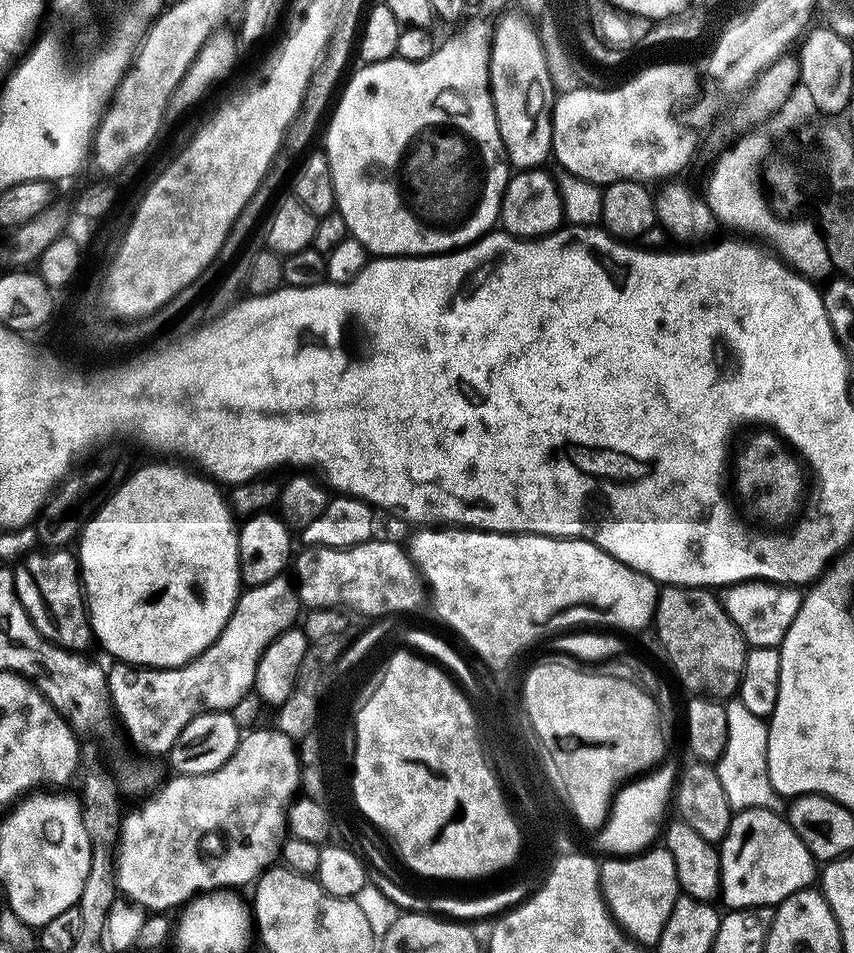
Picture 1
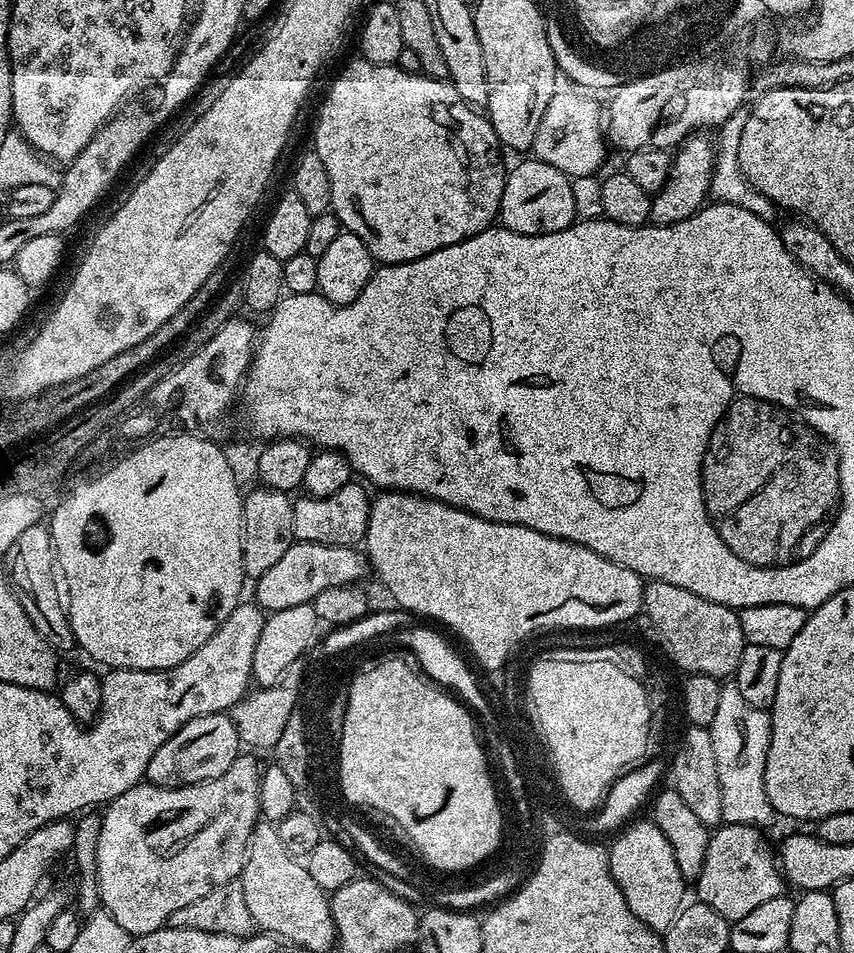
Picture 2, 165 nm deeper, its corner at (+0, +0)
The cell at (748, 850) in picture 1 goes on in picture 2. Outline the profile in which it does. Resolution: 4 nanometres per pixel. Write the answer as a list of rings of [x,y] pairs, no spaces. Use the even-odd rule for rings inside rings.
[[[740,822],[744,824],[721,823],[709,835],[706,854],[701,862],[696,880],[696,892],[699,903],[710,906],[725,921],[731,922],[742,918],[750,912],[762,906],[762,902],[770,902],[770,898],[778,898],[785,895],[786,881],[778,867],[777,857],[768,849],[768,844],[764,841],[764,836],[756,828],[751,828],[751,823]]]

